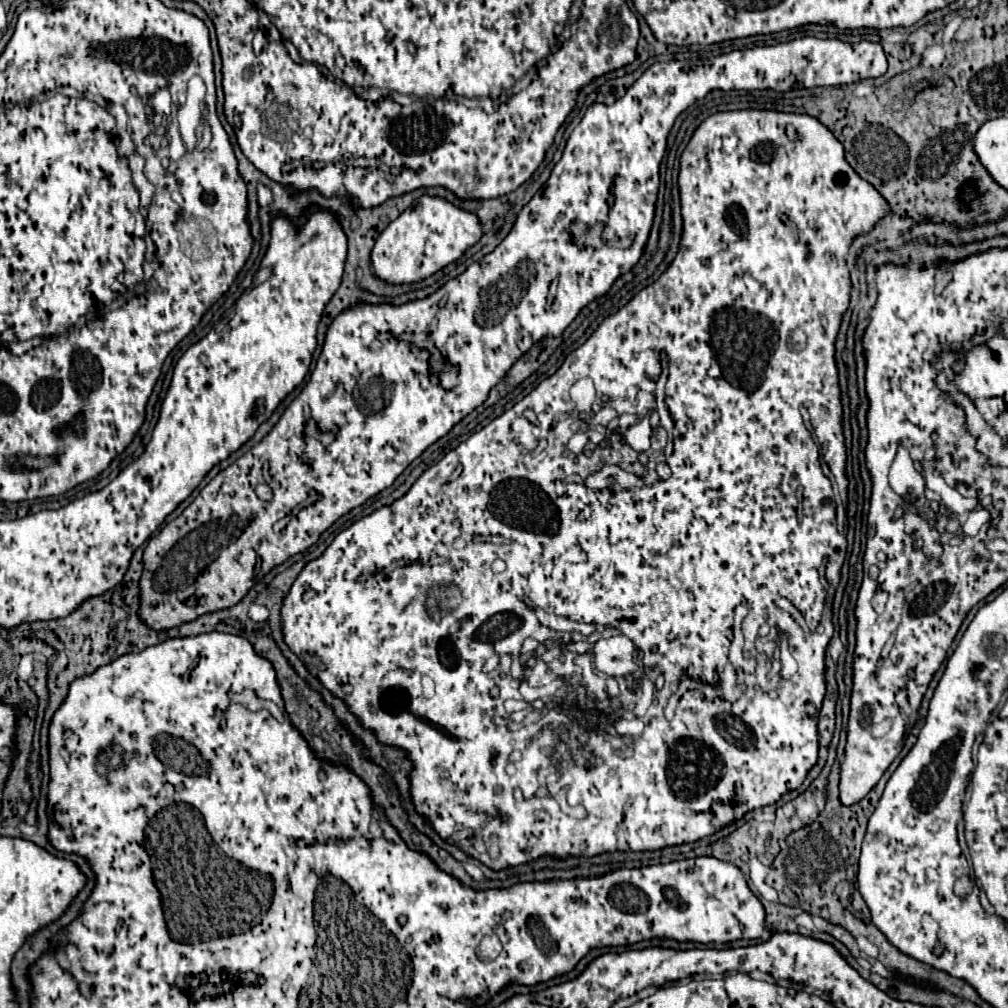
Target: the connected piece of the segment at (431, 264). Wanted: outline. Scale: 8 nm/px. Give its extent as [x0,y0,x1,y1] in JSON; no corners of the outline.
[372,194,482,284]

